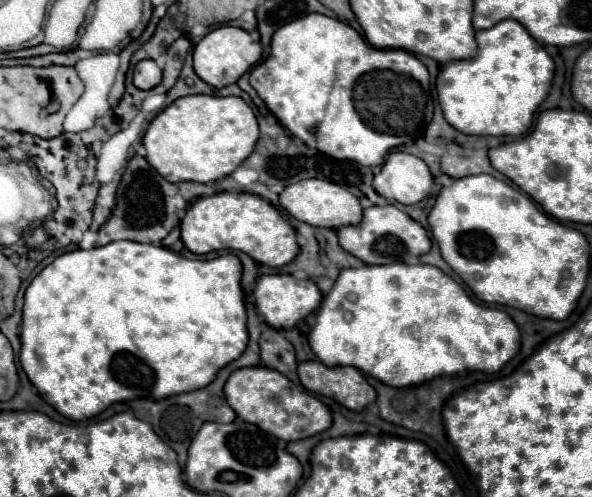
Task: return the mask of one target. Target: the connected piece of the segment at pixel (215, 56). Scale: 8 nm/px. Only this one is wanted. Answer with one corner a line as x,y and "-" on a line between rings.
219,26
195,44
193,68
201,80
215,88
223,88
235,84
239,76
243,76
251,66
255,66
261,60
261,52
263,52
261,44
257,36
253,36
251,32
235,26

